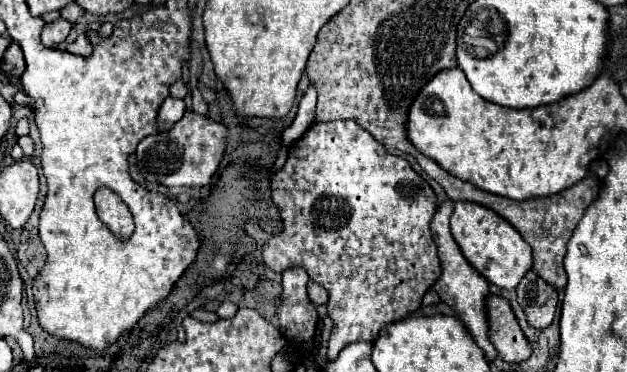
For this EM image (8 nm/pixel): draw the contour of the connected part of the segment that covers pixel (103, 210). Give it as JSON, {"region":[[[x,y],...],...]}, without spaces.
{"region":[[[106,186],[98,188],[94,194],[94,202],[96,202],[96,212],[100,220],[112,230],[112,234],[124,240],[134,232],[132,214],[128,206],[124,204],[124,200],[114,190]]]}

